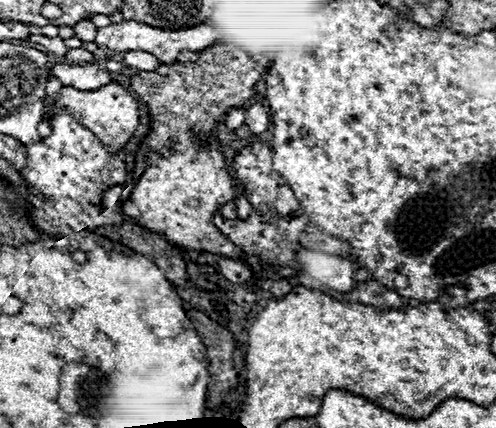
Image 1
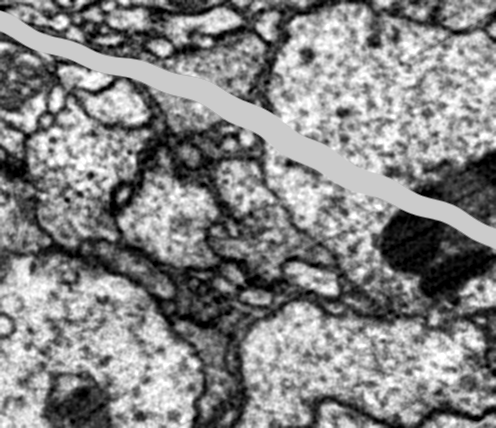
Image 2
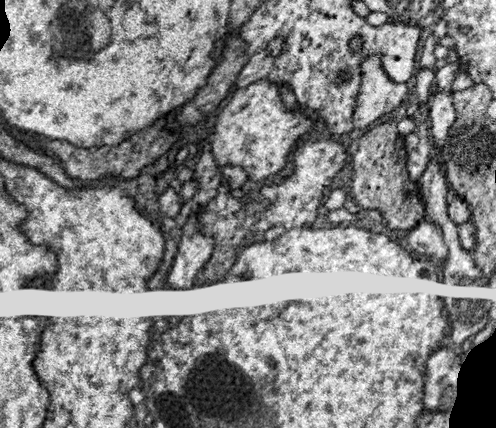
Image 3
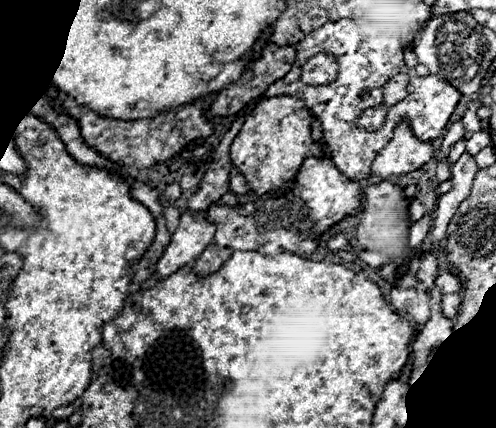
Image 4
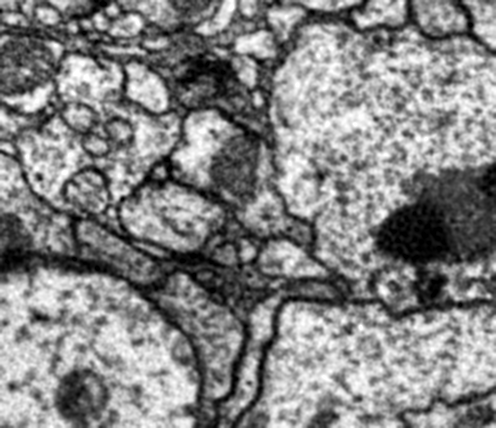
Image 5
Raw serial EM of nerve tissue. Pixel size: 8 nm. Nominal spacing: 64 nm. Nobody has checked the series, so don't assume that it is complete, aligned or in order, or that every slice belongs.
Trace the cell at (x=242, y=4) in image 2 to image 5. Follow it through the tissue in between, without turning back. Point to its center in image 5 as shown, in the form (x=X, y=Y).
(x=250, y=7)

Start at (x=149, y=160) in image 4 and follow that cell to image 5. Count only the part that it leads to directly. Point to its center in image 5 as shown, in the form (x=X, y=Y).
(x=218, y=337)

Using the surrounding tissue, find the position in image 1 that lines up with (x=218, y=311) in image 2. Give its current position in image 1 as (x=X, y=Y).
(x=227, y=298)

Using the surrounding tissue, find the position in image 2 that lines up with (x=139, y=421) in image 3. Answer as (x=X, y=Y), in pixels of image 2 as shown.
(x=455, y=316)

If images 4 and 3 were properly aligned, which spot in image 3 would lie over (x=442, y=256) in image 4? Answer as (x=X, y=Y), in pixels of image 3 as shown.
(x=446, y=185)

